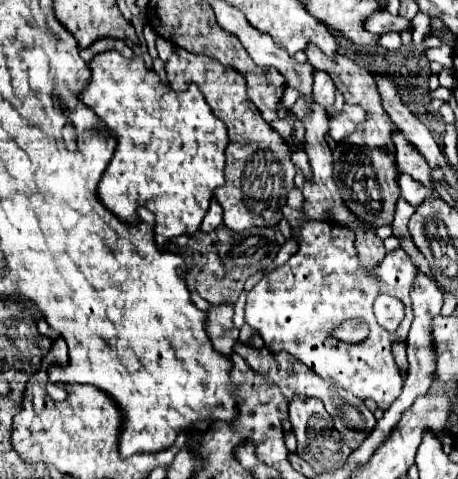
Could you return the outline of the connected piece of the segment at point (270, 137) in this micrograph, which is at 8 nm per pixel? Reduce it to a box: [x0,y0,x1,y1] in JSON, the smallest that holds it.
[165,47,295,231]

